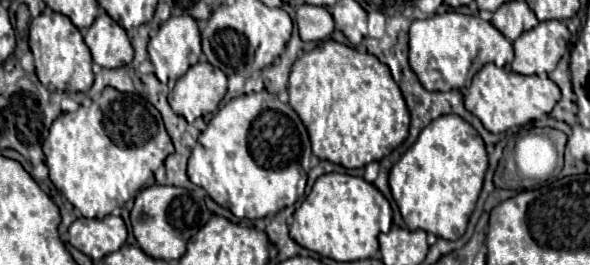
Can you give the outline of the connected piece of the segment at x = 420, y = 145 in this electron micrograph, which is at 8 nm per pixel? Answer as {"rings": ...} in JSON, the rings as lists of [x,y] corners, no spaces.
{"rings":[[[454,114],[432,120],[420,132],[416,144],[390,170],[392,198],[406,226],[412,232],[424,230],[444,240],[460,238],[466,232],[466,224],[482,190],[486,166],[486,148],[472,124]]]}

